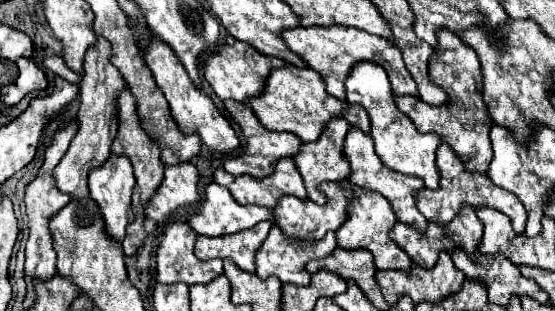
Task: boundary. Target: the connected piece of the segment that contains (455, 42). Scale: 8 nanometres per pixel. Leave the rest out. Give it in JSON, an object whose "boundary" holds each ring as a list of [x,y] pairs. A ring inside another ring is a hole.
{"boundary":[[[442,30],[438,32],[438,48],[430,58],[428,70],[430,70],[430,80],[450,94],[450,102],[444,106],[430,106],[424,104],[422,100],[414,100],[414,96],[404,96],[402,100],[396,98],[398,108],[414,122],[418,132],[422,134],[436,132],[442,138],[442,142],[454,148],[458,158],[464,162],[466,172],[486,174],[492,152],[492,144],[490,144],[492,116],[488,112],[488,104],[482,98],[482,70],[480,70],[478,54],[456,34]]]}

